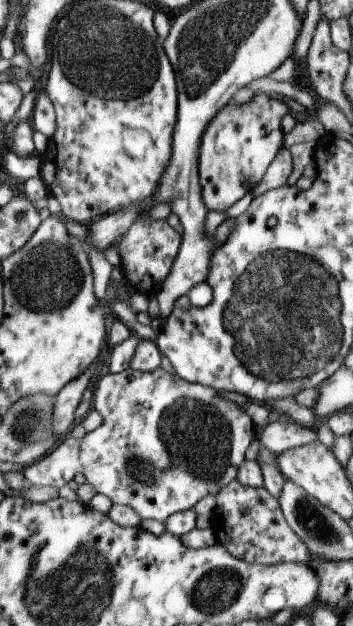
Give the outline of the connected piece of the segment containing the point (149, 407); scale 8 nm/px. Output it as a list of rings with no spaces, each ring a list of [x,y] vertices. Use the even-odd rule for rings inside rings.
[[[158,366],[158,368],[152,370],[152,372],[138,372],[138,370],[131,369],[120,373],[108,372],[101,380],[96,382],[96,388],[94,388],[93,391],[93,409],[98,411],[100,416],[102,416],[102,424],[96,430],[87,432],[86,436],[82,438],[72,439],[68,437],[60,446],[56,446],[52,452],[46,454],[44,458],[25,467],[23,472],[24,476],[26,476],[27,484],[34,484],[34,486],[54,486],[59,489],[61,486],[64,486],[64,484],[68,484],[76,474],[80,473],[84,475],[86,482],[90,484],[97,493],[108,496],[112,505],[122,504],[124,506],[130,506],[142,520],[144,520],[144,518],[150,518],[152,520],[158,520],[158,522],[164,522],[171,514],[194,509],[197,502],[202,499],[210,496],[218,496],[218,492],[220,492],[222,486],[226,486],[226,484],[232,482],[232,480],[236,480],[238,468],[247,461],[246,450],[248,450],[250,442],[252,442],[256,436],[256,425],[252,422],[250,414],[244,412],[242,406],[225,399],[219,391],[210,388],[210,386],[188,382],[188,380],[177,376],[176,373],[171,374],[161,366]]]

